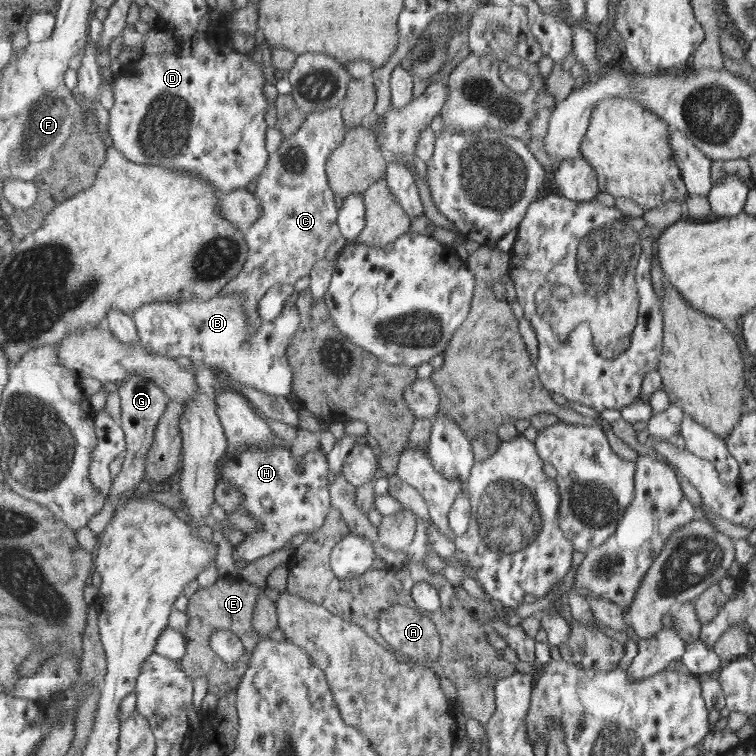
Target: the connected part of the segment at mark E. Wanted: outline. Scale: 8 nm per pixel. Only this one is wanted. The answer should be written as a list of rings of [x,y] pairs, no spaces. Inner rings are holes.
[[[220,578],[211,588],[201,587],[201,590],[191,598],[191,604],[189,604],[190,625],[187,632],[182,633],[187,640],[187,654],[186,657],[183,656],[182,668],[191,678],[206,676],[210,679],[211,674],[218,674],[218,672],[225,674],[226,676],[223,676],[223,679],[226,690],[211,692],[218,700],[238,687],[242,677],[237,676],[235,670],[231,670],[232,664],[230,662],[225,662],[223,656],[219,656],[217,652],[211,650],[211,636],[221,629],[231,630],[243,640],[243,644],[247,644],[247,650],[253,654],[253,650],[261,641],[254,627],[254,612],[260,592],[261,587],[246,581],[228,582]]]

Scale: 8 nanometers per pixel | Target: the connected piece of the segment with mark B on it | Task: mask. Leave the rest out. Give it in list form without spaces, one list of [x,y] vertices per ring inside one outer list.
[[[241,293],[215,297],[207,302],[148,303],[141,306],[133,317],[140,342],[149,354],[171,358],[186,356],[196,367],[229,371],[234,379],[257,390],[286,397],[294,390],[294,371],[288,350],[302,322],[297,306],[296,296],[290,298],[285,310],[276,319],[262,322],[256,332],[248,332],[245,295]]]

